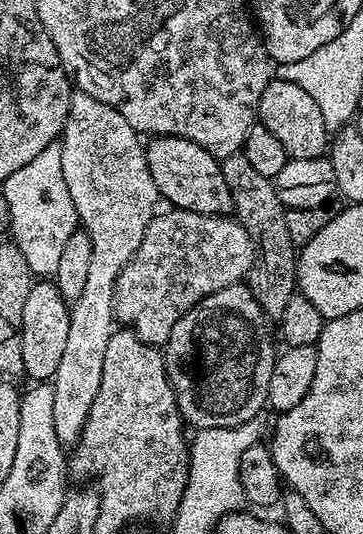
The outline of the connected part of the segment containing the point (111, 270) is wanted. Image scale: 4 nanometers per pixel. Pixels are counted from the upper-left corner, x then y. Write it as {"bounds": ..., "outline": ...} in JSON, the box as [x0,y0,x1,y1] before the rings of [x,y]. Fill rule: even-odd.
{"bounds":[53,92,161,447],"outline":[[[72,92],[69,115],[58,145],[62,174],[73,197],[76,215],[93,243],[93,255],[89,255],[89,276],[81,290],[81,299],[77,299],[70,306],[69,335],[65,342],[65,351],[61,354],[61,364],[57,366],[53,378],[53,416],[57,439],[64,446],[71,447],[78,441],[85,427],[89,407],[93,399],[97,399],[97,391],[101,387],[101,367],[105,367],[105,343],[109,343],[117,325],[115,281],[131,261],[135,249],[141,247],[141,239],[145,235],[147,225],[157,213],[155,204],[160,204],[161,198],[153,183],[153,175],[149,175],[147,150],[140,134],[136,133],[133,127],[129,127],[125,115],[101,103],[101,99],[93,99],[93,95],[88,93]]]}

